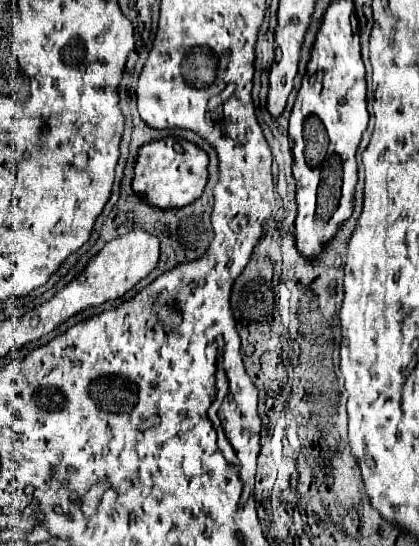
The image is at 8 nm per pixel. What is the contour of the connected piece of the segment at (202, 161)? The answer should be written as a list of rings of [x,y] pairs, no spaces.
[[[170,136],[170,138],[148,142],[138,152],[132,188],[150,206],[156,208],[186,206],[194,202],[194,198],[200,198],[206,182],[208,182],[208,156],[198,144]]]

